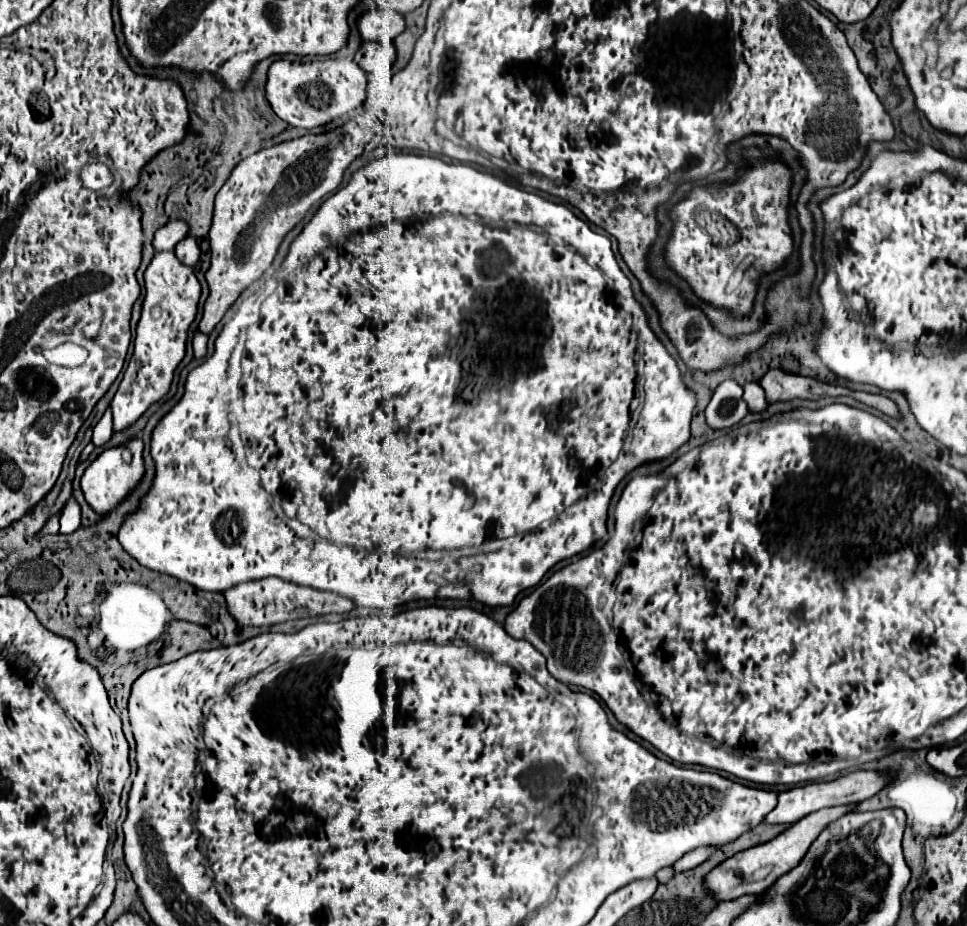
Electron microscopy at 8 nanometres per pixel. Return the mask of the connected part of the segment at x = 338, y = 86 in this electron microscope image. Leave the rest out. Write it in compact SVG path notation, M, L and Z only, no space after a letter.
M282 59L270 67L266 95L276 115L286 123L292 127L314 129L362 107L366 101L366 87L366 73L350 59L314 59L304 63Z

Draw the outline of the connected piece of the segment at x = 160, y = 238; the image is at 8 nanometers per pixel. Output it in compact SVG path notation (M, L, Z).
M180 219L170 221L162 229L158 229L152 245L156 251L172 251L178 241L188 237L188 231L190 231L190 227L184 221L180 221Z

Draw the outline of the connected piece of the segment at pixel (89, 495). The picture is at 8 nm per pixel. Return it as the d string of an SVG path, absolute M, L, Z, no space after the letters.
M132 439L122 447L106 449L96 461L88 465L88 469L82 475L82 491L88 501L88 505L100 515L110 515L142 481L144 477L144 459L142 459L142 441Z

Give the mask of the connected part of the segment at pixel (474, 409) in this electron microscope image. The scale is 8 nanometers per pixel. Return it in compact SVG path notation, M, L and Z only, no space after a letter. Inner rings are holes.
M386 153L386 155L384 155L384 157L388 157L388 159L384 159L384 157L380 157L380 159L376 159L376 161L372 161L372 163L368 163L368 165L364 165L364 167L362 167L362 169L358 169L358 167L359 167L359 168L360 168L360 167L361 167L361 163L360 163L360 162L359 162L359 164L354 164L354 165L355 165L355 166L354 166L354 165L352 165L352 166L353 166L353 167L351 167L351 168L348 168L348 169L347 169L347 170L346 170L346 171L345 171L345 173L344 173L344 180L343 180L343 182L342 182L342 183L341 183L341 184L340 184L340 188L343 188L343 187L344 187L344 189L340 189L340 191L338 191L338 193L334 193L334 195L332 195L332 197L330 197L330 199L326 199L326 201L324 201L324 203L322 203L322 207L320 207L320 209L318 209L318 211L316 211L316 215L314 215L314 217L312 217L312 219L310 219L310 223L308 223L308 225L306 225L306 227L304 227L304 229L302 229L302 230L298 230L298 225L296 225L296 227L294 227L294 229L292 229L292 231L290 231L290 232L289 232L289 233L288 233L288 234L287 234L287 235L286 235L286 237L285 237L285 238L284 238L284 240L283 240L283 242L282 242L282 243L281 243L281 245L280 245L280 247L279 247L279 249L278 249L278 253L277 253L277 255L276 255L276 257L275 257L275 260L274 260L274 261L273 261L273 263L272 263L272 265L271 265L271 266L270 266L270 268L269 268L269 269L268 269L268 270L267 270L267 271L266 271L266 272L264 272L264 273L263 273L263 275L262 275L262 277L260 277L260 279L259 279L259 280L258 280L258 281L256 281L256 282L254 282L254 284L252 284L252 285L251 285L251 286L249 286L249 287L248 287L248 288L247 288L247 289L246 289L246 290L244 290L244 291L243 291L243 292L242 292L242 294L241 294L241 295L240 295L240 297L239 297L239 298L238 298L238 299L237 299L237 300L236 300L236 302L235 302L235 303L234 303L234 305L232 305L232 307L230 307L230 312L231 312L231 316L232 316L232 315L233 315L233 314L234 314L234 313L235 313L235 312L236 312L236 311L237 311L237 312L236 312L236 314L235 314L235 315L234 315L234 317L233 317L233 318L232 318L232 319L231 319L231 320L230 320L230 321L229 321L229 322L228 322L228 323L227 323L227 324L225 324L225 326L224 326L224 327L223 327L223 329L222 329L222 331L221 331L221 332L220 332L220 334L219 334L219 336L218 336L218 338L217 338L217 339L216 339L216 341L215 341L215 350L214 350L214 355L212 355L212 357L208 357L208 359L206 359L206 361L204 361L204 363L202 363L202 365L198 365L198 367L196 367L196 369L194 369L194 371L190 371L190 375L188 375L188 379L186 379L186 391L184 391L184 397L182 397L182 399L180 399L180 401L178 401L178 405L176 405L176 407L174 407L174 409L172 409L172 411L170 411L170 413L168 413L168 415L166 415L166 417L164 417L164 419L162 419L162 421L160 421L160 423L158 423L158 425L156 425L156 429L154 429L154 433L152 433L152 457L154 457L154 461L156 461L156 479L154 479L154 485L152 485L152 489L150 489L150 493L148 493L148 495L146 495L146 497L144 497L144 499L142 499L142 505L140 505L140 509L138 509L138 511L136 511L136 513L134 513L134 515L128 515L128 517L126 517L126 523L124 523L124 525L122 525L122 529L120 529L120 535L118 535L118 539L120 539L120 543L122 543L122 547L124 547L124 549L126 549L126 551L128 551L128 553L130 553L130 555L132 555L132 557L134 557L134 559L138 559L138 561L140 561L140 563L142 563L142 565L144 565L144 567L148 567L148 569L154 569L154 571L162 571L162 573L168 573L168 575L176 575L176 577L178 577L178 579L182 579L182 581L186 581L186 583L190 583L190 585L194 585L194 587L196 587L196 589L202 589L202 591L214 591L214 593L224 593L224 591L228 591L228 589L230 589L230 587L234 587L234 585L238 585L238 583L244 583L244 581L256 581L256 579L264 579L264 577L280 577L280 579L284 579L284 581L290 581L290 583L296 583L296 585L306 585L306 587L314 587L314 589L320 589L320 591L332 591L332 593L338 593L338 595L344 595L344 597L348 597L348 599L352 599L352 601L356 601L356 608L355 608L355 609L354 609L354 610L353 610L353 611L351 611L351 612L362 612L362 615L364 615L364 616L360 616L360 617L355 617L355 616L354 616L354 617L349 617L349 618L348 618L348 619L344 619L344 620L343 620L343 621L342 621L342 622L341 622L341 624L340 624L340 625L344 625L344 627L348 627L348 623L354 623L354 621L358 621L358 625L360 625L360 621L362 621L362 619L368 619L368 617L380 617L380 615L382 615L382 617L396 617L396 615L394 615L394 616L386 616L386 615L383 615L383 614L382 614L382 609L384 609L384 611L392 611L392 609L396 609L396 607L400 607L400 605L404 605L404 603L410 603L410 601L418 601L418 599L470 599L470 595L472 595L472 597L474 597L474 599L476 599L476 601L478 601L478 603L484 603L484 605L488 605L488 607L506 607L506 605L512 605L512 603L514 603L514 599L516 599L516 595L518 595L518 593L520 593L520 591L524 591L524 589L530 589L530 587L534 587L534 585L538 585L538 583L540 583L540 581L542 581L542 577L544 577L544 575L546 575L546 573L548 573L548 571L550 571L550 569L552 569L552 567L554 567L554 565L556 565L556 563L558 563L558 561L564 561L564 559L570 559L570 557L574 557L574 555L578 555L578 553L582 553L582 551L586 551L586 549L590 549L590 547L592 547L592 545L594 545L594 543L596 543L596 541L600 541L600 539L602 539L602 537L604 537L604 535L606 535L606 519L608 519L608 505L610 505L610 499L612 499L612 495L614 495L614 489L616 489L616 485L618 485L618 483L620 483L620 481L622 481L622 479L624 479L624 477L626 477L626 474L628 474L628 473L630 473L630 471L632 471L632 469L636 469L636 467L640 467L640 465L644 465L644 463L652 463L652 461L662 461L662 459L666 459L666 457L668 457L668 455L670 455L670 453L674 453L674 451L676 451L676 449L678 449L678 447L682 447L682 445L684 445L684 443L686 443L686 441L688 441L688 439L690 439L690 419L692 419L692 409L694 409L694 405L696 405L696 395L694 395L694 393L692 393L692 391L690 391L690 389L686 389L686 385L684 385L684 381L682 381L682 377L680 377L680 371L678 371L678 367L676 367L676 361L674 361L674 359L672 359L672 357L670 357L670 355L668 355L668 351L666 351L666 349L664 349L664 345L662 345L662 343L660 343L660 341L658 341L658 339L656 339L656 335L655 335L655 334L654 334L654 332L653 332L653 331L652 331L652 330L651 330L651 328L650 328L650 327L649 327L649 323L648 323L648 319L647 319L647 316L646 316L646 313L645 313L645 311L642 311L642 305L641 305L641 303L640 303L640 302L639 302L639 301L638 301L638 300L636 300L636 299L634 299L634 293L633 293L633 291L632 291L632 287L631 287L631 283L630 283L630 281L628 281L628 279L626 279L626 277L624 277L624 273L622 273L622 271L620 271L620 267L618 267L618 263L616 263L616 259L614 259L614 252L613 252L613 251L612 251L612 248L611 248L611 241L610 241L610 239L608 239L608 237L606 237L606 235L600 235L600 233L594 233L594 231L592 231L592 229L590 229L590 227L588 227L588 225L586 225L586 223L584 223L584 221L582 221L582 219L578 219L578 217L576 217L576 215L574 215L574 213L572 213L572 211L570 211L570 209L568 209L568 207L566 207L566 205L560 205L560 203L552 203L552 201L551 201L551 200L548 200L548 199L545 199L545 198L544 198L544 197L541 197L541 196L540 196L540 195L538 195L538 194L537 194L537 193L534 193L534 192L528 192L528 191L526 191L526 190L524 190L524 189L523 189L523 188L521 188L521 187L520 187L520 186L518 186L518 185L515 185L515 184L513 184L513 183L511 183L511 182L508 182L508 181L507 181L507 180L506 180L506 179L505 179L505 178L503 178L503 177L501 177L501 176L499 176L499 175L495 175L495 174L492 174L492 173L489 173L489 172L486 172L486 171L485 171L485 170L482 170L482 168L480 168L480 167L478 167L478 166L475 166L475 165L474 165L474 163L462 163L462 162L453 162L453 161L450 161L450 159L452 159L452 158L449 158L449 157L446 157L446 156L436 156L436 155L434 155L434 156L435 156L435 157L428 157L428 155L414 155L414 153ZM636 377L638 377L638 381L640 381L640 383L642 383L642 387L644 387L644 407L642 407L642 413L640 413L640 419L638 419L638 421L636 421L636 425L635 425L635 426L634 426L634 429L632 429L632 439L630 439L630 441L628 441L628 443L624 443L624 437L626 437L626 433L628 433L628 429L630 429L630 419L632 419L632 413L634 413L634 411L636 411L636 407L638 407L638 397L636 397L636 391L634 391L634 387L636 387L636 383L634 383L634 381L636 381ZM228 415L234 415L234 419L236 419L236 423L238 423L238 431L240 431L240 439L242 439L242 445L244 445L244 455L242 455L242 457L240 457L240 455L238 455L238 459L240 459L240 461L242 461L242 459L244 459L244 461L242 461L242 463L240 463L240 461L238 461L238 459L236 459L236 455L234 455L234 451L232 451L232 445L230 445L230 441L228 441L228 431L230 431L230 419L228 419ZM546 435L548 435L548 443L556 443L556 447L552 447L552 455L550 455L550 457L548 457L548 447L546 447ZM296 523L300 523L300 525L302 525L302 529L300 529L300 531L296 531ZM492 539L499 539L499 549L498 549L498 551L490 551L490 552L489 552L489 553L485 553L485 552L483 552L483 551L482 551L482 545L483 545L483 543L484 543L484 541L492 541Z

